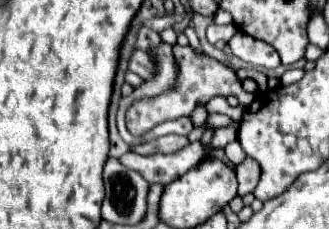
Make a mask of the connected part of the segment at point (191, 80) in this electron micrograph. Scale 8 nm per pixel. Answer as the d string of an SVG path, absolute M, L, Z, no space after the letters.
M174 45L174 57L180 65L180 75L178 75L178 85L154 99L142 99L142 101L136 101L128 113L126 113L126 125L128 125L128 131L132 135L144 135L148 133L152 127L164 123L164 121L172 121L172 119L180 119L180 117L188 117L194 107L198 103L206 103L210 97L216 97L216 95L234 95L242 107L248 107L252 101L254 101L254 95L252 93L246 93L242 89L242 83L238 81L236 73L228 67L228 65L222 65L220 61L208 57L206 53L198 53L194 51L190 45L182 47L182 45Z

